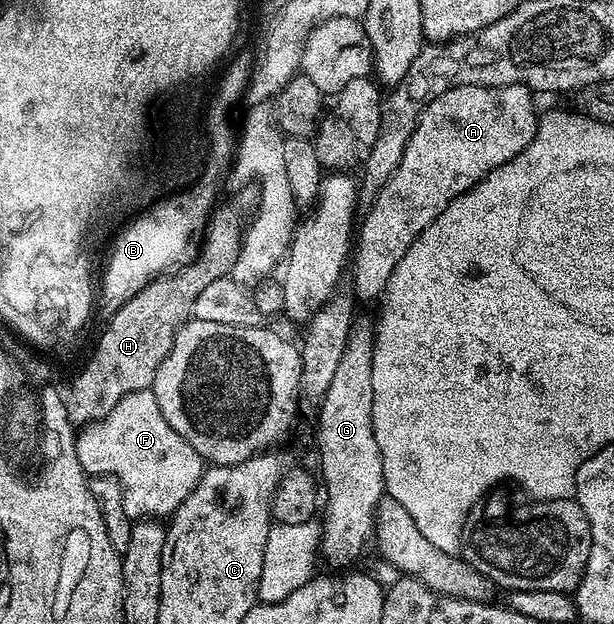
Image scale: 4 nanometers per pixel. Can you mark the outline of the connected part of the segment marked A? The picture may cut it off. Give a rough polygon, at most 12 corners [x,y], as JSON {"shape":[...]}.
{"shape":[[525,84],[446,90],[365,211],[351,287],[379,297],[457,190],[532,141]]}

